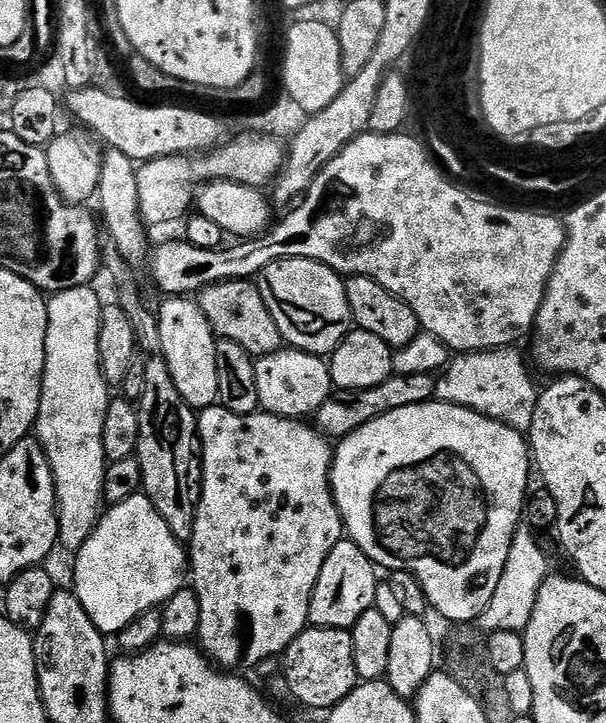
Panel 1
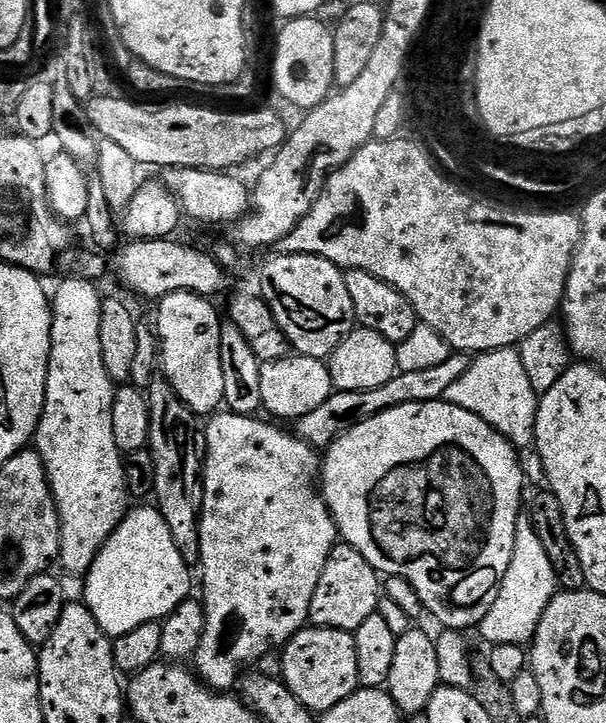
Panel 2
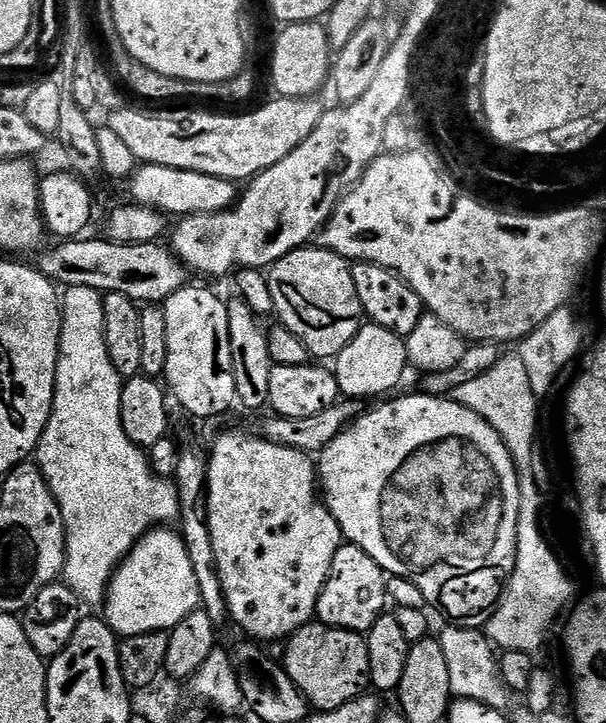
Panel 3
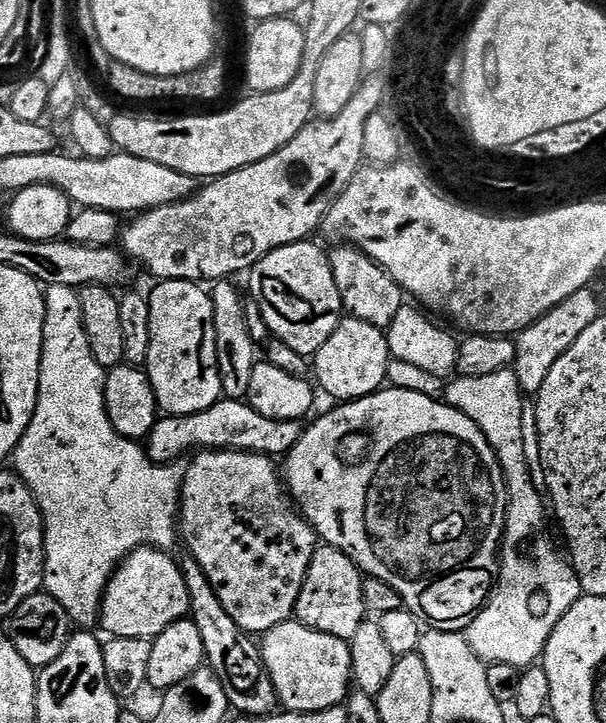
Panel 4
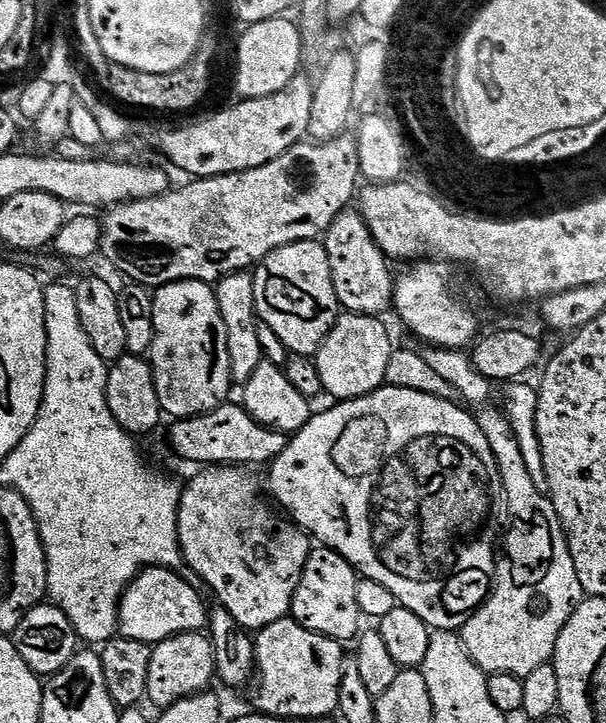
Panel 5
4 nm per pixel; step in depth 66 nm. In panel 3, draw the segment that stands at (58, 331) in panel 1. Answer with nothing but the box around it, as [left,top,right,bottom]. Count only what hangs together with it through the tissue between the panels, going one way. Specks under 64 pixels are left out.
[34,286,180,606]

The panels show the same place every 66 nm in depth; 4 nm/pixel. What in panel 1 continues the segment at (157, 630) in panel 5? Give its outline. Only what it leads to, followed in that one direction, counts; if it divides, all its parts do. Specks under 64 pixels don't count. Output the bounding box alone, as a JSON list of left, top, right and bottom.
[75,494,190,638]

